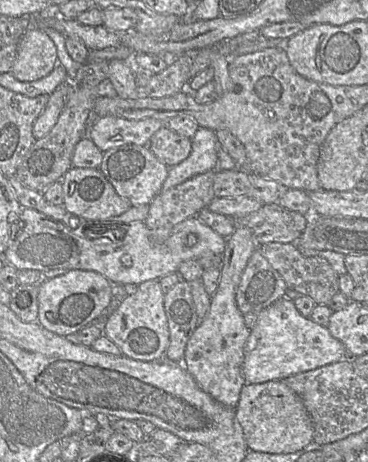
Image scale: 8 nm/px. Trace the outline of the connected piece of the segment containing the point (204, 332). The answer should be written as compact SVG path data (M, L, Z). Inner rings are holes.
M237 226L227 238L218 288L211 296L211 305L206 316L200 320L189 338L184 353L185 368L198 386L216 401L232 408L236 408L241 388L246 384L242 367L244 347L250 335L243 314L236 304L236 289L252 253L257 248L252 231L246 226Z

